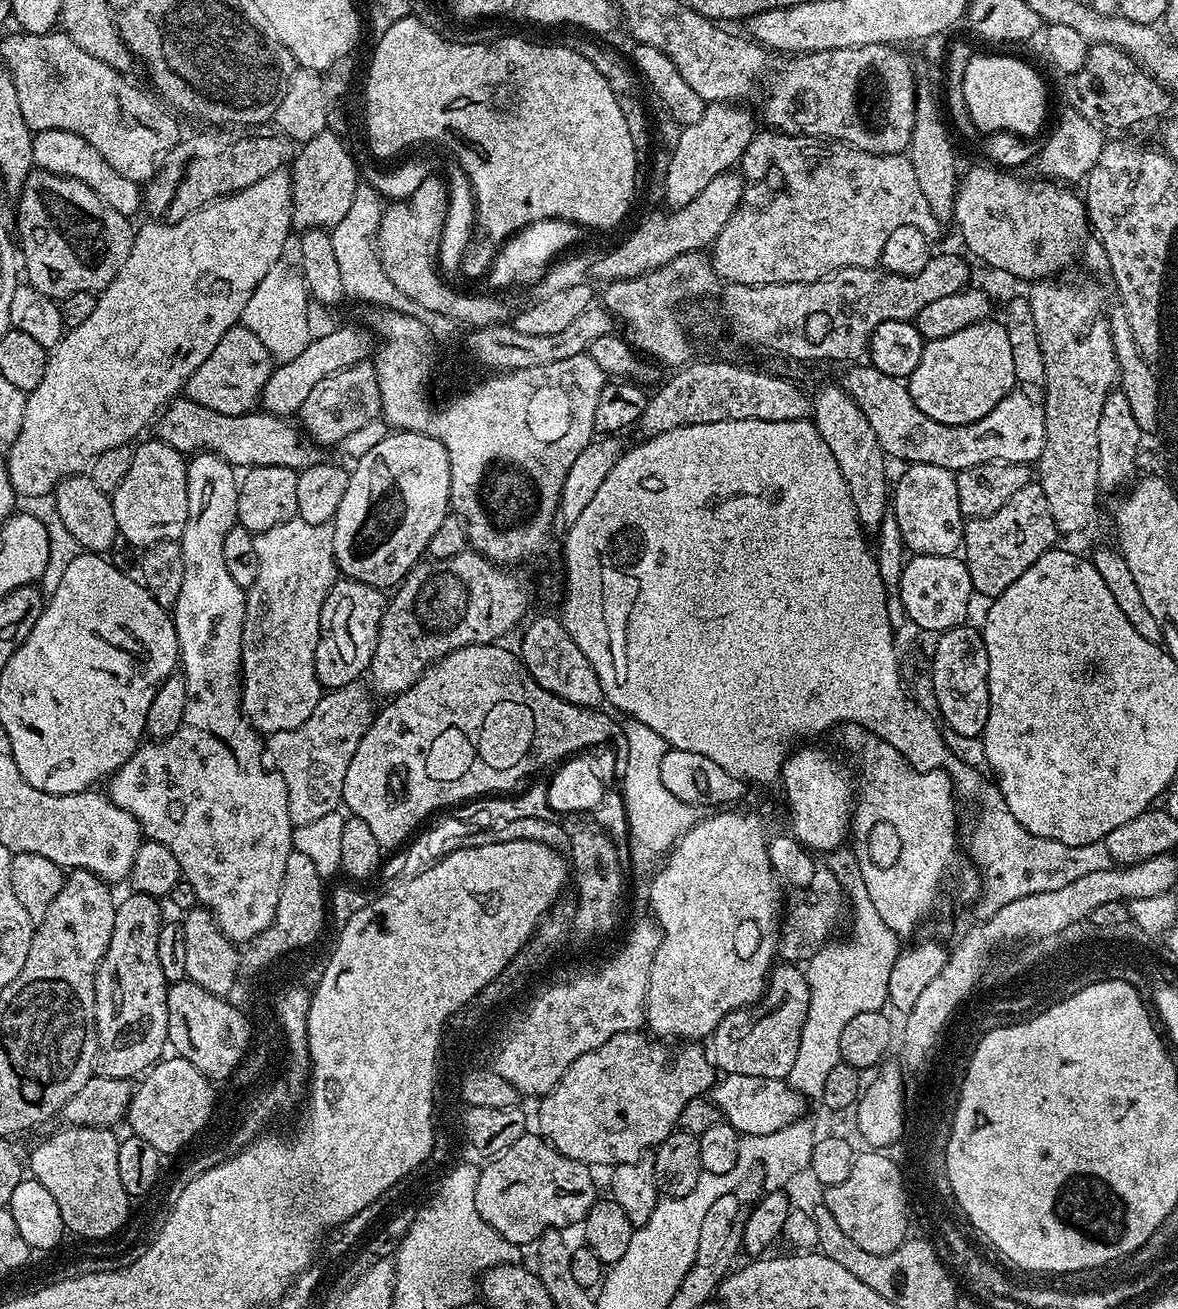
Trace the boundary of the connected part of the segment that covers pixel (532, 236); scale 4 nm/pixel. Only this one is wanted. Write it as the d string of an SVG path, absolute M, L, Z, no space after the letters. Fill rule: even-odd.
M542 219L531 223L522 231L517 232L500 248L495 256L491 270L486 277L490 287L502 290L504 288L529 288L542 279L545 271L558 257L561 257L570 246L586 235L585 229L570 220Z

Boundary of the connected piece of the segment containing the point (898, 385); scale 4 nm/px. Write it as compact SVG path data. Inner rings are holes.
M856 362L842 379L842 387L848 391L850 398L858 402L858 410L866 414L866 422L870 422L874 435L882 446L885 457L896 460L904 460L908 464L929 464L930 466L942 466L946 470L957 473L970 466L982 466L986 462L1000 461L1001 464L1026 464L1035 465L1042 454L1042 446L1046 446L1046 418L1044 406L1039 399L1036 400L1024 390L1014 390L986 414L986 418L978 418L978 422L969 424L947 424L946 422L934 422L918 406L914 406L914 398L910 398L908 385L904 380L895 380L890 374L882 374L882 370L872 367L868 362Z

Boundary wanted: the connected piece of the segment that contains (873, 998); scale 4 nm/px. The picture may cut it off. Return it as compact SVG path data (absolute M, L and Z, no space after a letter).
M841 846L827 853L826 863L834 878L838 878L850 905L852 933L848 940L837 939L831 946L818 949L806 961L810 1010L802 1028L802 1042L798 1042L794 1070L790 1070L787 1078L793 1090L805 1098L820 1097L830 1070L842 1062L838 1042L843 1028L858 1014L879 1012L885 1007L883 1004L889 1003L890 970L894 970L894 962L902 954L901 937L882 922L878 910L874 910L874 902L870 902L870 894L866 894L866 882L851 847Z

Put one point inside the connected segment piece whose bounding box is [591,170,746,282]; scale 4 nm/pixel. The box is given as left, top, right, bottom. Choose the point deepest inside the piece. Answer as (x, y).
(658, 239)

